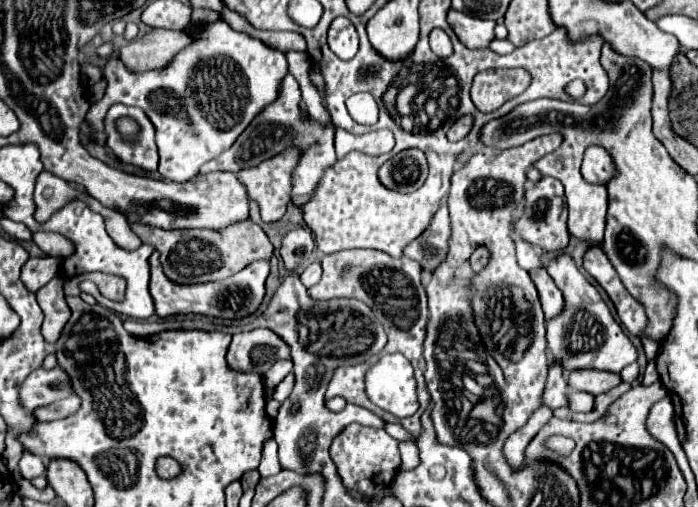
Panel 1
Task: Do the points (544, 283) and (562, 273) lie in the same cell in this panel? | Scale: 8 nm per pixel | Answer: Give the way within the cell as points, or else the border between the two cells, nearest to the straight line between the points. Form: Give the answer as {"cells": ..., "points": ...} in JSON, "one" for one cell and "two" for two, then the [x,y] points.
{"cells":"two","points":[[546,269],[547,273],[553,278],[555,285],[557,285],[557,287],[562,291],[564,297],[563,310],[555,318],[547,320]]}

